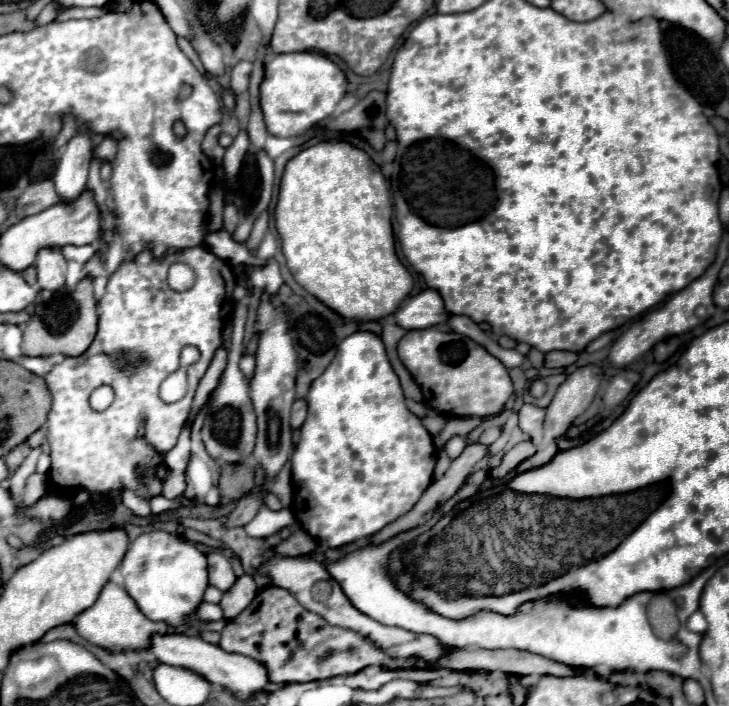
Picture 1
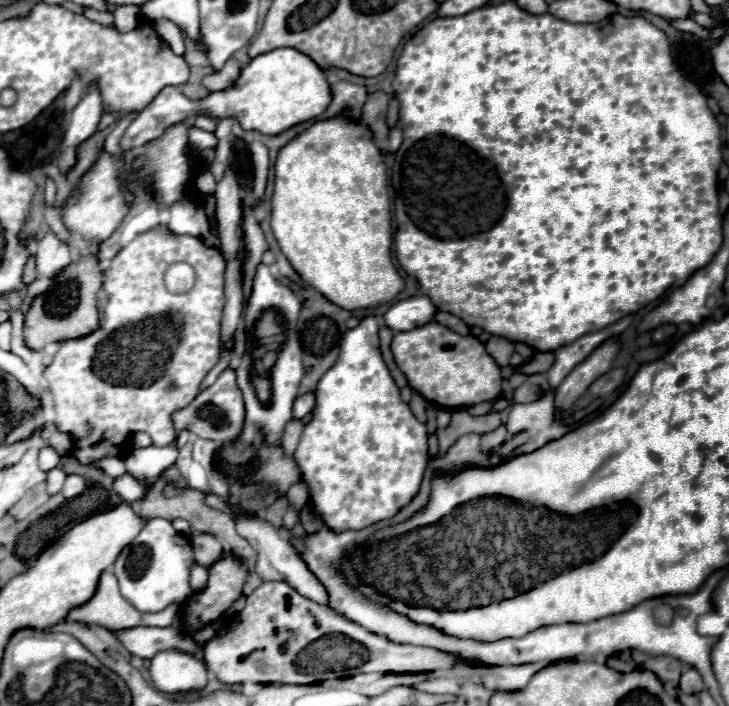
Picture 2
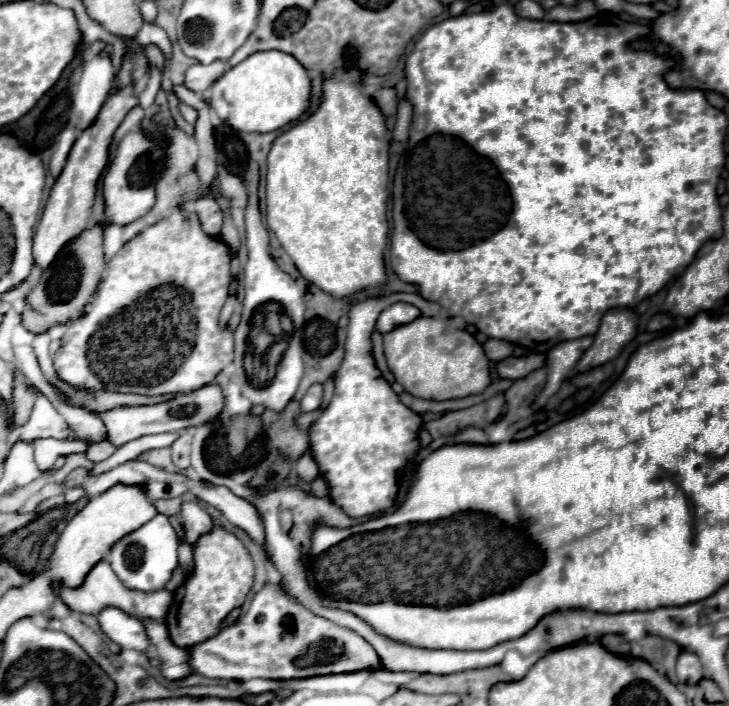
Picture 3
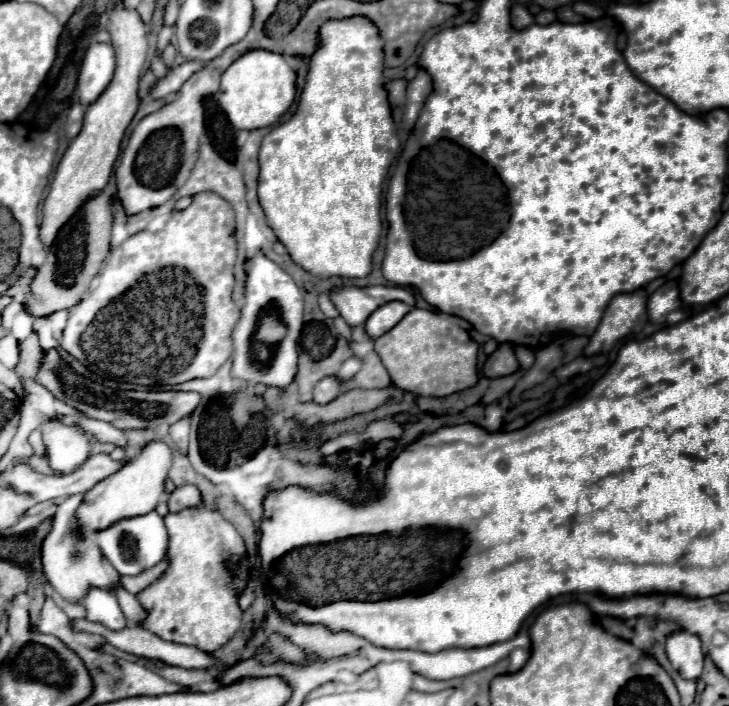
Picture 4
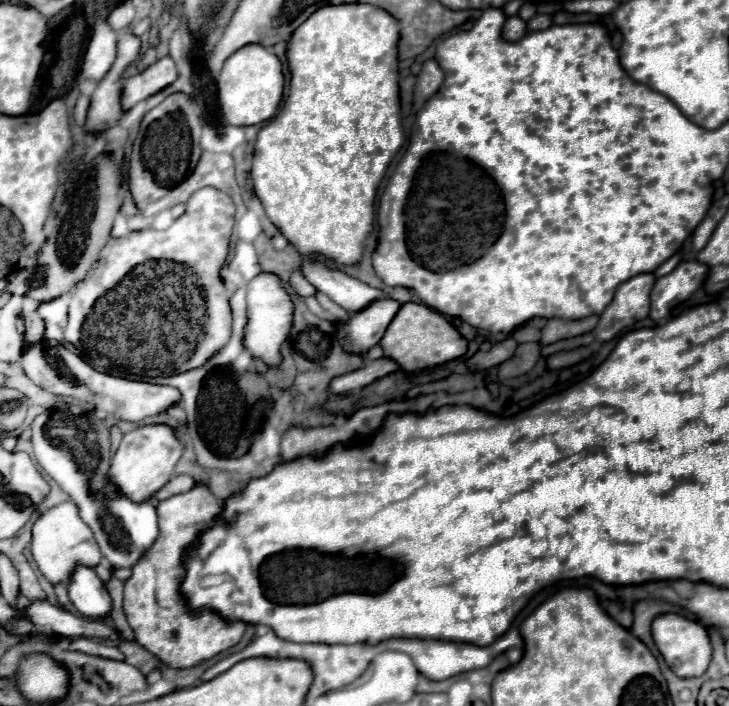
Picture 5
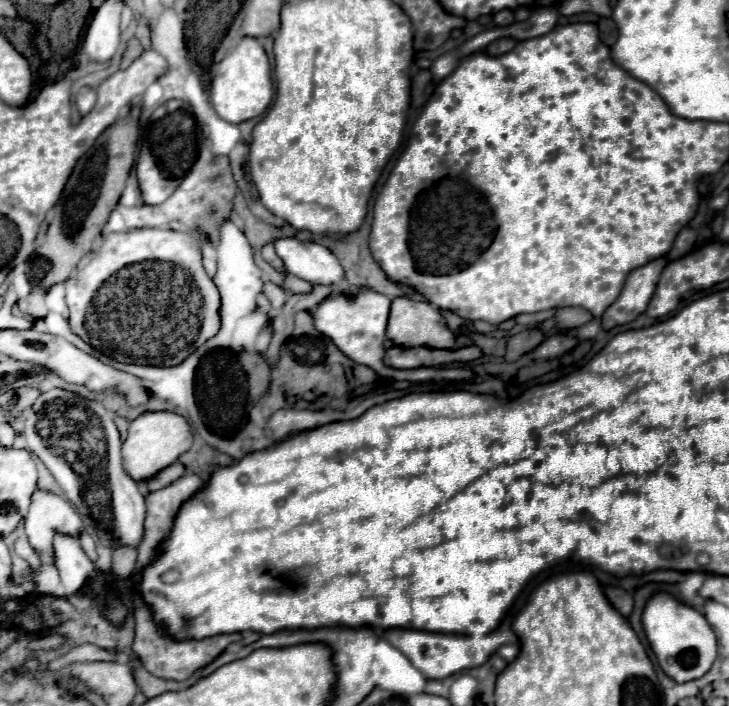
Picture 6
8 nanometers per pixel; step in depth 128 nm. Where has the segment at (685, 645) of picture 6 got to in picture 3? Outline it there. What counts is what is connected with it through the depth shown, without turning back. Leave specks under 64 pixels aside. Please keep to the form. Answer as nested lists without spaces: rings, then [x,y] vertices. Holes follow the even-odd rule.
[[[682,652],[678,656],[676,672],[678,672],[678,680],[682,684],[698,684],[704,678],[702,664],[700,664],[698,656],[696,654],[690,654],[690,652]]]

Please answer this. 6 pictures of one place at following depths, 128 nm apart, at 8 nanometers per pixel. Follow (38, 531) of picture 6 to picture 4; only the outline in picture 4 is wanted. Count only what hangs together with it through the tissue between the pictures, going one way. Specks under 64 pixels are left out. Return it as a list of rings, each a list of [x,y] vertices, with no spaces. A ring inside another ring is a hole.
[[[82,494],[68,496],[58,504],[58,510],[54,514],[52,530],[46,536],[42,544],[42,562],[44,562],[44,572],[48,582],[54,586],[54,590],[68,602],[80,602],[92,588],[102,588],[102,590],[114,590],[120,584],[120,574],[104,560],[104,554],[100,552],[98,544],[92,544],[90,538],[74,540],[74,512],[82,502]]]

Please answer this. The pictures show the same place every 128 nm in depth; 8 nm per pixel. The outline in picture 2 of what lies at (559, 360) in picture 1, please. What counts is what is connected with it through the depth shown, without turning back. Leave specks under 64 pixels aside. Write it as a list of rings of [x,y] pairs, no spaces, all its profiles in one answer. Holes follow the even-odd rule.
[[[536,352],[528,364],[520,366],[520,372],[526,372],[526,374],[546,372],[554,364],[554,360],[556,360],[556,356],[552,352]]]

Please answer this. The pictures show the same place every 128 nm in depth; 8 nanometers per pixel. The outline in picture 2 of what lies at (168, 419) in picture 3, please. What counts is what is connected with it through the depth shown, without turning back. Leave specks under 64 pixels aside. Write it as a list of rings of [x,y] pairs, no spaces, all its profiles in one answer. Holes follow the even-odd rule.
[[[226,368],[210,388],[206,388],[192,400],[190,406],[186,406],[174,414],[174,426],[176,426],[176,430],[190,430],[198,438],[214,440],[220,444],[232,444],[242,434],[244,418],[246,418],[244,398],[236,384],[236,372],[232,368]]]

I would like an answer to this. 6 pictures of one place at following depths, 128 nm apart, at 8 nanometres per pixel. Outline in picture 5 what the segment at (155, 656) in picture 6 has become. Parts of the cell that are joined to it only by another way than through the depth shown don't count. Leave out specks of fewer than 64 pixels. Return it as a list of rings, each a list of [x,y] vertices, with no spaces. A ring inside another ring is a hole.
[[[196,484],[186,494],[162,500],[156,510],[160,536],[152,550],[138,560],[130,580],[124,584],[124,614],[138,644],[172,668],[190,668],[236,646],[246,628],[242,620],[230,622],[212,610],[192,612],[186,596],[180,592],[184,580],[184,552],[196,542],[196,536],[200,536],[204,528],[210,528],[222,516],[224,508],[204,484]]]

